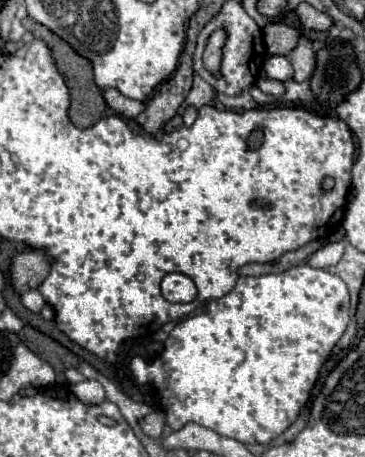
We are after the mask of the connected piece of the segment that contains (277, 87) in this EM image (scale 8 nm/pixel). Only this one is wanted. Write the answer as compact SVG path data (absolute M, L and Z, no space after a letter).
M258 80L256 86L258 86L262 92L266 92L266 94L270 94L270 96L276 96L276 98L280 98L280 96L286 92L284 84L282 84L282 82L276 82L276 80Z

